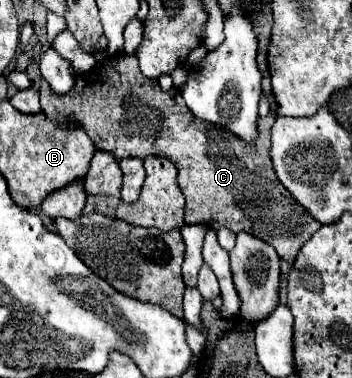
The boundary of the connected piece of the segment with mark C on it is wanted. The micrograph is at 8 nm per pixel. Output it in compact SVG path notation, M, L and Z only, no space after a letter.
M116 55L114 67L110 63L98 63L92 71L80 73L76 77L76 85L66 95L52 93L52 89L42 81L40 105L42 105L42 113L54 123L74 123L86 129L96 149L112 153L118 161L124 157L144 159L148 155L160 155L170 159L178 169L178 187L186 197L186 209L184 209L186 223L202 223L216 231L220 227L226 227L232 233L246 231L272 245L280 255L280 259L288 261L290 265L294 263L296 253L308 241L308 237L312 237L312 233L322 227L314 217L310 217L310 213L306 213L294 201L294 197L280 185L274 173L268 151L270 151L270 129L276 119L276 113L258 117L256 121L258 137L256 141L252 141L252 145L248 145L248 141L240 141L240 137L232 137L226 129L220 129L218 125L208 125L206 121L192 117L192 111L186 107L186 103L180 97L180 89L162 91L158 81L152 81L140 73L136 55Z

